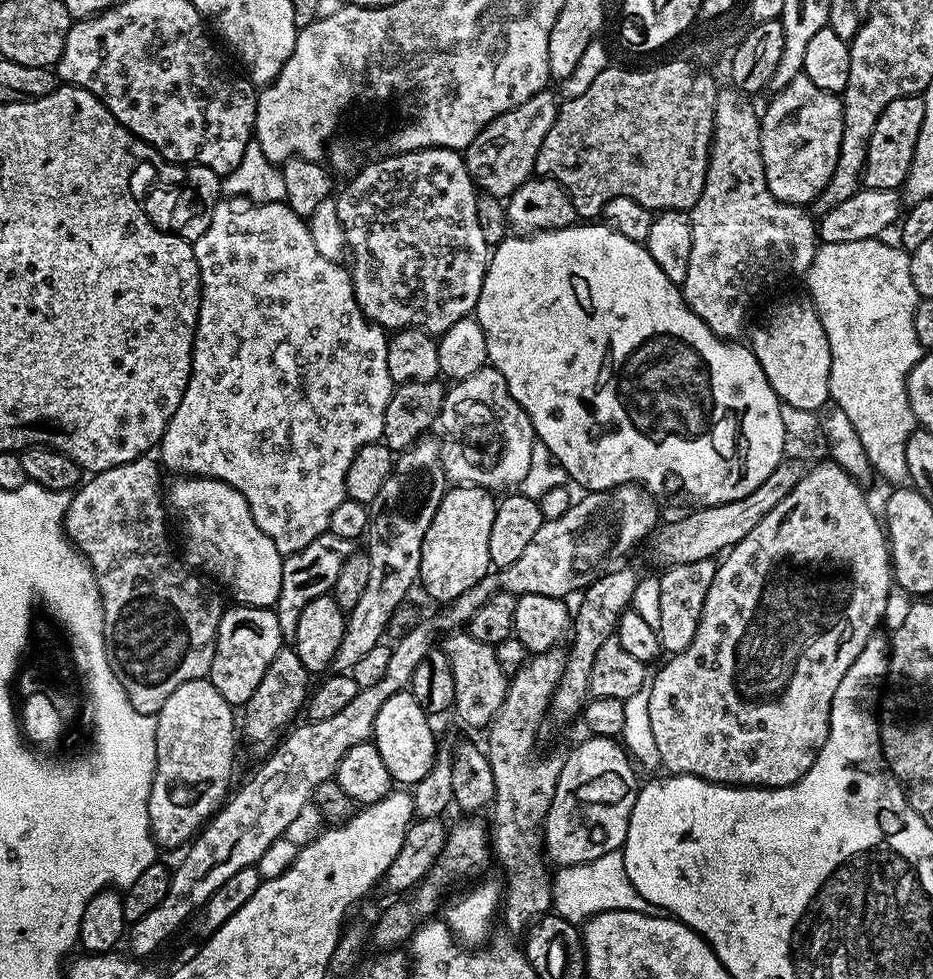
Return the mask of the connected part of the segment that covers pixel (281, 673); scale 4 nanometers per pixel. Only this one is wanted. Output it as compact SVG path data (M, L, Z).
M282 646L278 654L274 654L274 662L266 666L266 674L262 674L262 682L258 682L258 690L254 690L254 694L250 694L248 701L242 705L243 739L245 736L256 747L260 758L267 757L273 745L281 739L285 729L297 719L295 716L299 710L301 713L305 707L310 695L308 680L310 673L306 670L306 666L302 666L302 658L298 658L295 647Z

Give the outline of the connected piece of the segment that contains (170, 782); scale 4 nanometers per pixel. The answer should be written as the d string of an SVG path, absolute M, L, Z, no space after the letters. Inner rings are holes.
M207 679L195 680L170 694L166 706L152 720L152 773L146 790L144 833L149 849L164 858L172 858L189 848L214 822L229 795L232 784L232 763L236 760L238 716L233 705L218 694Z

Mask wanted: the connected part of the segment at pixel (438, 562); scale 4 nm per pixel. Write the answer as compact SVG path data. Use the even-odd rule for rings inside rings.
M452 486L447 489L442 498L442 502L438 506L438 510L434 514L434 522L430 522L430 530L426 530L426 538L422 542L422 562L420 563L420 579L418 581L419 587L424 587L424 592L432 600L437 600L437 605L443 606L449 604L454 598L458 598L462 594L466 594L466 590L483 585L484 575L490 572L492 563L490 562L490 526L494 526L494 514L496 513L496 506L498 500L493 493L486 488L473 488L471 486Z

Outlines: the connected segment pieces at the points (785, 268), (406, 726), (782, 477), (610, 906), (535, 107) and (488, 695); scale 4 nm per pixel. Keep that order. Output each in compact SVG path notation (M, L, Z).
M731 86L721 87L716 94L716 109L714 110L714 130L712 131L712 154L708 158L708 173L702 194L698 202L690 210L692 221L692 241L690 242L690 270L686 270L686 278L682 285L684 300L688 303L688 308L694 312L710 328L715 336L725 338L736 338L744 328L744 319L748 316L748 292L755 288L772 288L775 284L780 284L783 280L788 280L791 276L803 277L808 271L811 263L814 262L815 252L818 247L816 240L816 224L807 216L805 209L799 204L787 204L774 194L770 194L770 186L766 186L766 174L764 173L764 163L760 153L760 116L752 109L752 104L745 93L739 92L737 88Z
M408 690L394 694L394 698L386 698L382 710L378 710L372 740L378 754L382 754L382 762L386 762L386 770L390 770L397 785L416 785L420 779L426 777L427 771L435 762L438 744L435 734L432 733L432 724L428 720L431 720L429 713L425 712L422 706L418 706L418 702Z
M785 458L770 474L770 478L766 478L762 486L746 494L746 498L725 504L700 506L681 520L661 523L653 528L646 540L649 562L660 564L661 569L666 569L682 566L686 562L711 560L727 553L739 540L746 538L746 534L750 534L750 530L754 530L754 526L758 526L758 522L762 522L762 518L766 518L766 514L770 514L770 510L774 510L774 506L778 506L778 502L782 502L782 498L786 498L786 494L790 494L794 486L798 486L798 482L802 482L805 471L806 464L802 461Z
M623 851L602 854L590 862L582 862L565 868L557 867L551 877L552 908L555 915L577 926L583 925L594 914L606 910L634 910L635 912L652 912L653 906L634 890L634 882L626 874Z
M545 90L534 94L522 106L494 118L470 142L470 146L463 149L462 155L472 182L481 193L507 198L530 179L536 170L538 150L542 150L542 142L546 142L546 134L550 134L550 126L554 126L554 118L558 107L558 99L552 90Z
M457 630L445 635L443 640L442 651L454 674L454 712L460 715L462 723L480 730L487 729L506 698L510 677L502 670L502 666L498 666L495 647L486 642L478 642L467 630Z

